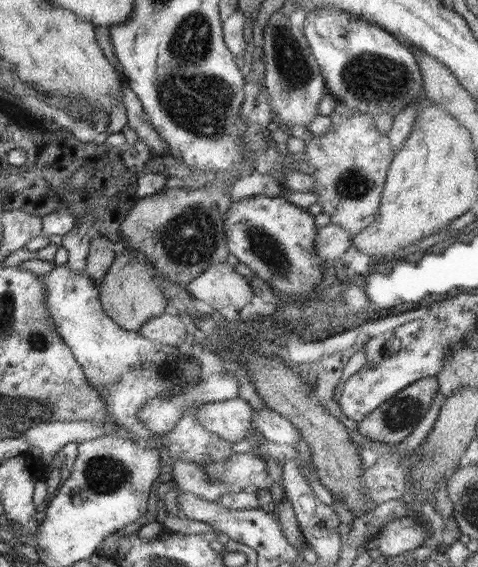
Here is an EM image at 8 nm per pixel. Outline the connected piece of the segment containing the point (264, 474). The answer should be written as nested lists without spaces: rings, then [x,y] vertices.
[[[233,454],[227,460],[201,465],[211,479],[229,484],[235,492],[262,492],[272,484],[266,461],[251,454]]]

